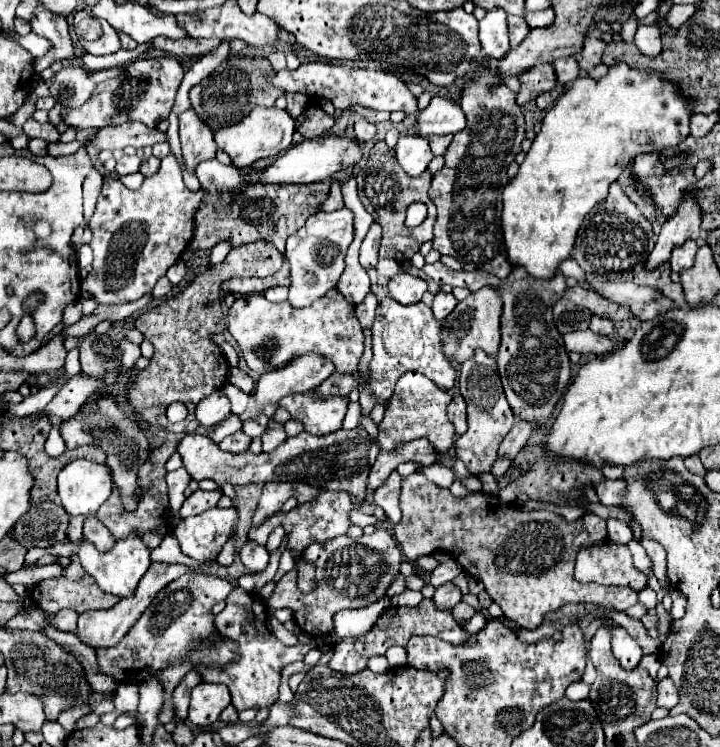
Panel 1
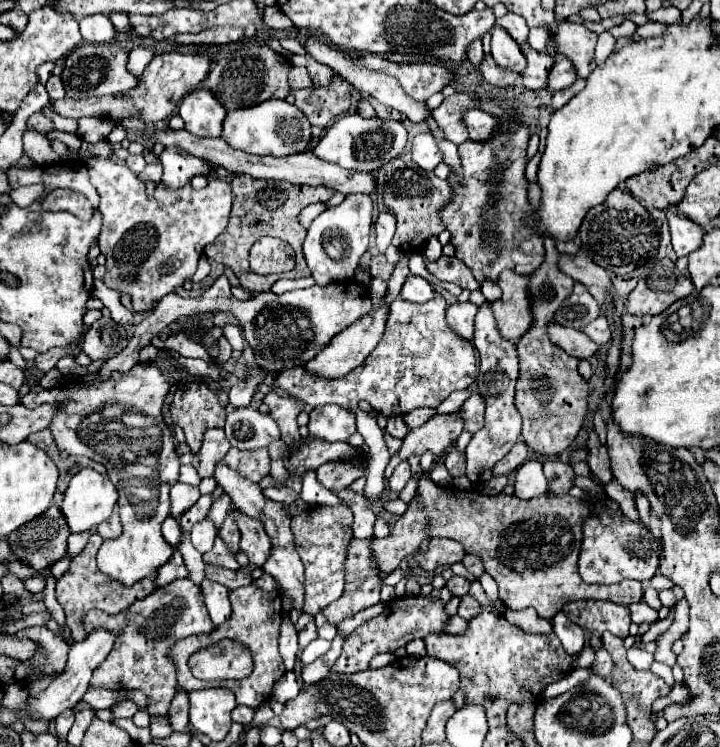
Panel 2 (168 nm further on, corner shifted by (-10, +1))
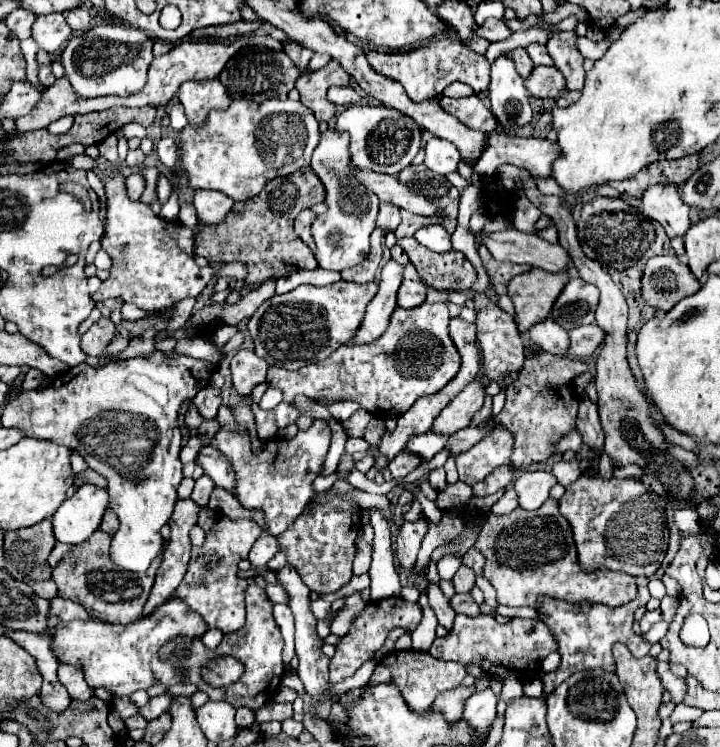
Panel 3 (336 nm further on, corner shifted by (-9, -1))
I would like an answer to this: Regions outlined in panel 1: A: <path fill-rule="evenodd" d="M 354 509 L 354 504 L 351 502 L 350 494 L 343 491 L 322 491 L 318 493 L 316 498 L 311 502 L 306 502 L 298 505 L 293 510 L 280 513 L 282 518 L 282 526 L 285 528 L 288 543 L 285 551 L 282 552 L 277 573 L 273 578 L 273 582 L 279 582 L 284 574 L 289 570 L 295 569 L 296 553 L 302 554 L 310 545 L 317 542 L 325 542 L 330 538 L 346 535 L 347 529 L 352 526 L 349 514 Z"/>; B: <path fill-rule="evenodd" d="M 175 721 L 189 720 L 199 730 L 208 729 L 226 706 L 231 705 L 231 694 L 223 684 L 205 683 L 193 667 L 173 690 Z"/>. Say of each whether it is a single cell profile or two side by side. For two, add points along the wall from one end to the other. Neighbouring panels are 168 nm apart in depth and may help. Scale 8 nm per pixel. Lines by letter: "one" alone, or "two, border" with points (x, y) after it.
A: one
B: two, border (201, 681), (190, 691), (187, 719)

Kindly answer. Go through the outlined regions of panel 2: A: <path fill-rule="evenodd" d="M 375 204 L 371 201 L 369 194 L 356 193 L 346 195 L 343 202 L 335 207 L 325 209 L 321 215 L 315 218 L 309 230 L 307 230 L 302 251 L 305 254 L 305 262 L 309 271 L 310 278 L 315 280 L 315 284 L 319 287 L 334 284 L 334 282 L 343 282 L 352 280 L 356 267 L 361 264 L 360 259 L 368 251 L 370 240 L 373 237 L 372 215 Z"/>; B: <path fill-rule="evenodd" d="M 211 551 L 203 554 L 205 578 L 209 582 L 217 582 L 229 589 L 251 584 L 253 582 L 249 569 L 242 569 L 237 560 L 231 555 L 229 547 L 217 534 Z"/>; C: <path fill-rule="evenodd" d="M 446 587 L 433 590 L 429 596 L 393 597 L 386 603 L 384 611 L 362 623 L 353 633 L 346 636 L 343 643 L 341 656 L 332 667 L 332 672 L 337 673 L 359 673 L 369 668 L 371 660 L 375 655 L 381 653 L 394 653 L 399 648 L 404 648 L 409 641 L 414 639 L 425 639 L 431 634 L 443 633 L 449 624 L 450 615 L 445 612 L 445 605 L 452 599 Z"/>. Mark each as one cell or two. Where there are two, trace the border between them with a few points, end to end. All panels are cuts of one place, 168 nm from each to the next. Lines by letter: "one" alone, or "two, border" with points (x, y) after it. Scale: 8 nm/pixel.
A: one
B: two, border (206, 564), (216, 564), (234, 570), (240, 568)
C: one

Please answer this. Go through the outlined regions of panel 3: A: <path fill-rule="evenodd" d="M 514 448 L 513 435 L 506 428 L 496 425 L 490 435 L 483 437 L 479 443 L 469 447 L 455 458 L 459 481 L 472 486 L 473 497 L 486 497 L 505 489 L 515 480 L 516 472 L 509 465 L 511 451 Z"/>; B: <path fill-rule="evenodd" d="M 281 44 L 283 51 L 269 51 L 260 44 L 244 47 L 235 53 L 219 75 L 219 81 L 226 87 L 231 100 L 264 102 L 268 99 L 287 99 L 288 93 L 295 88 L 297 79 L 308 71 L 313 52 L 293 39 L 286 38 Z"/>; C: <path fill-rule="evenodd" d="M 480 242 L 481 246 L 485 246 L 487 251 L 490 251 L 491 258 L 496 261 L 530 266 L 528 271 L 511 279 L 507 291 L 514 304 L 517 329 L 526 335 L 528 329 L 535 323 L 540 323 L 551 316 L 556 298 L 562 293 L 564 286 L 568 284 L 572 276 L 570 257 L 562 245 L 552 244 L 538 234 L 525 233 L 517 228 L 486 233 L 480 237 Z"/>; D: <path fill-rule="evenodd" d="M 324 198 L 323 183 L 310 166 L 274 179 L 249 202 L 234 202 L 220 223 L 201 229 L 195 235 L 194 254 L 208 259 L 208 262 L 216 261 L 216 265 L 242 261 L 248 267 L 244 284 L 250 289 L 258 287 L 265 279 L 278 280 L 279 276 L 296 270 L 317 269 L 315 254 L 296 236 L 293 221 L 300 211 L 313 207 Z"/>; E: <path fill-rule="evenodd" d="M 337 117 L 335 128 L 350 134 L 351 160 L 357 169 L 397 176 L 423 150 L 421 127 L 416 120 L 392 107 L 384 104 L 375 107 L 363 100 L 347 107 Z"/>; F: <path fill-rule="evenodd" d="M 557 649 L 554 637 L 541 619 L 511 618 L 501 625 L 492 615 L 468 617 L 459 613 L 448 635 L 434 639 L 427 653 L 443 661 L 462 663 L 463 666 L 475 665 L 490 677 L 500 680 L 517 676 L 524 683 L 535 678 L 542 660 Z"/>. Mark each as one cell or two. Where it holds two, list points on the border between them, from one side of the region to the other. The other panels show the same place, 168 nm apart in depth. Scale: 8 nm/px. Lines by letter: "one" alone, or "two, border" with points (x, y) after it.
A: two, border (508, 464), (498, 466), (472, 486)
B: two, border (283, 49), (289, 58), (303, 71)
C: two, border (530, 268), (544, 268), (551, 272), (562, 269), (569, 270)
D: one
E: one
F: one

